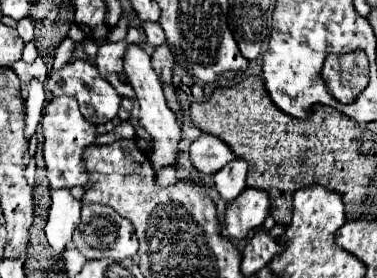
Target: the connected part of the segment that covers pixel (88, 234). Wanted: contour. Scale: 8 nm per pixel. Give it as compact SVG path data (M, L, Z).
M83 205L81 223L73 233L73 241L87 259L125 259L133 257L139 249L133 225L105 205Z

